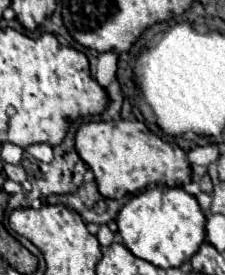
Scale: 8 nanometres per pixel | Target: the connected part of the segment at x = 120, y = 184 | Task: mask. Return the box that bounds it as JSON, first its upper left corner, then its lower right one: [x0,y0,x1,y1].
[76,121,192,199]

